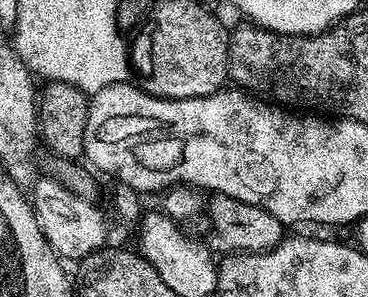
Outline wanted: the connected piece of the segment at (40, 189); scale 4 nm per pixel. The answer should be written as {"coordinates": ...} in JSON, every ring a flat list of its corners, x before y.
{"coordinates":[[48,175,40,182,37,180,30,189,30,203,36,211,36,222,48,240,48,245,61,258,83,262,84,258,97,253,105,248,109,222,104,222,100,209,87,197,79,197,74,191,70,191,55,176]]}

